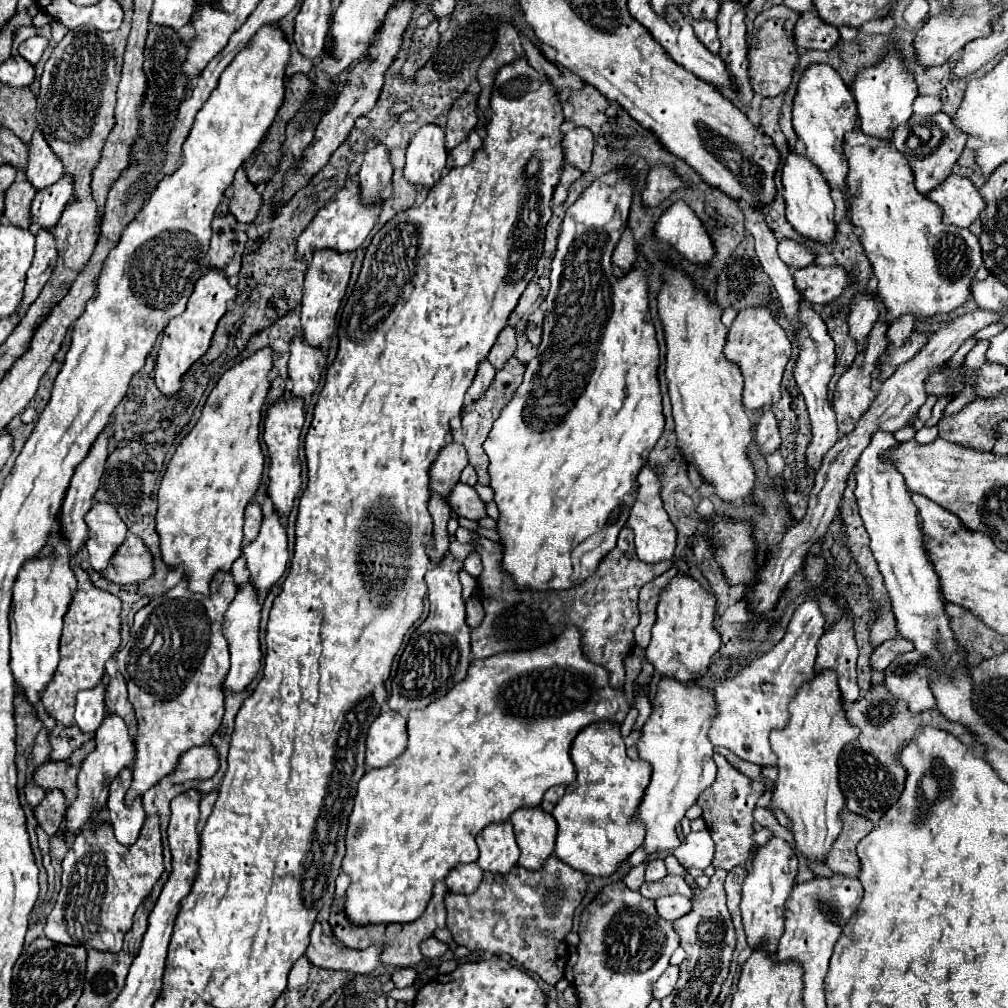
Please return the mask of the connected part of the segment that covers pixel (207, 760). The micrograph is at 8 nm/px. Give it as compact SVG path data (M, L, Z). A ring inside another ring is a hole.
M208 743L208 745L192 749L192 751L186 751L180 757L178 765L180 767L176 767L176 771L172 775L168 775L176 783L194 781L194 779L210 779L218 771L218 753Z

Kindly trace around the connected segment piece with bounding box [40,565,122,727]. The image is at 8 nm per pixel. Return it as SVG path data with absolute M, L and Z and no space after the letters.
M74 567L78 579L78 591L70 603L70 609L64 617L64 631L60 641L60 663L54 671L52 681L42 691L40 701L50 717L62 725L72 725L76 693L82 689L92 689L100 683L104 675L104 663L120 647L120 599L112 593L96 589L82 567Z

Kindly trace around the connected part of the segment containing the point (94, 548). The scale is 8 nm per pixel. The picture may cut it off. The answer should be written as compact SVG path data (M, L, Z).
M94 503L92 509L86 513L88 525L88 561L96 571L102 571L116 549L126 539L126 523L120 519L116 509L108 503Z

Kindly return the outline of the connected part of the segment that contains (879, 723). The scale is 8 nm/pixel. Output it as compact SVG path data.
M884 683L872 685L862 699L854 701L852 705L848 705L846 707L846 719L854 727L860 729L860 737L854 739L852 743L846 743L844 751L840 753L840 759L838 759L840 789L844 791L846 809L852 811L852 813L864 815L872 823L878 823L880 817L888 811L888 807L892 807L900 799L900 795L904 791L906 771L904 771L904 767L900 763L900 751L904 749L904 745L910 743L910 739L914 737L914 731L920 725L944 727L952 735L962 739L962 743L972 745L972 747L976 745L974 733L970 729L966 729L962 723L948 721L936 709L924 711L920 715L908 711L908 705L904 701L896 699L884 687Z

